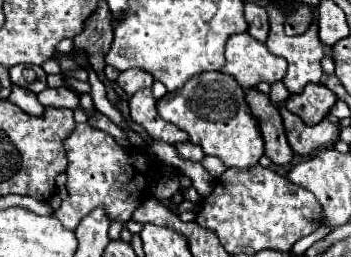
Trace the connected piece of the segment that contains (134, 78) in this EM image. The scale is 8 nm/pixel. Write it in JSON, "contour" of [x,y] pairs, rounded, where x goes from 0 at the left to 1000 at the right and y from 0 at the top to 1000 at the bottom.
{"contour":[[[368,268],[368,276],[350,276],[333,315],[328,315],[356,362],[362,377],[373,377],[379,362],[402,354],[402,346],[419,346],[436,331],[436,300],[425,284],[407,284],[402,268]]]}

